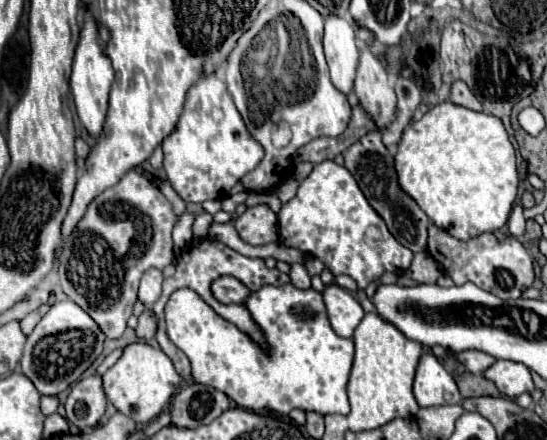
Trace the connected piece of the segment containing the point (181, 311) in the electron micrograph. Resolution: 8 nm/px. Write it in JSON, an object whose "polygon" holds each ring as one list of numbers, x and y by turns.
{"polygon":[[293,284,263,286,261,290,253,292,245,304,253,314,255,322,263,328,265,338,269,342,269,352,265,352,259,344,249,340,249,336,243,334,235,324,223,320,211,306,207,306,207,302,203,302,203,298,195,290,181,288,171,294,165,306,169,340,189,358,193,366,193,380,205,386,215,386,217,390,227,394,237,406,255,412,269,410,279,416,287,416,293,408,301,408,305,412,315,410,319,414,347,414,347,380,353,364,353,340,341,338,333,332,321,294,313,288,299,290]]}

